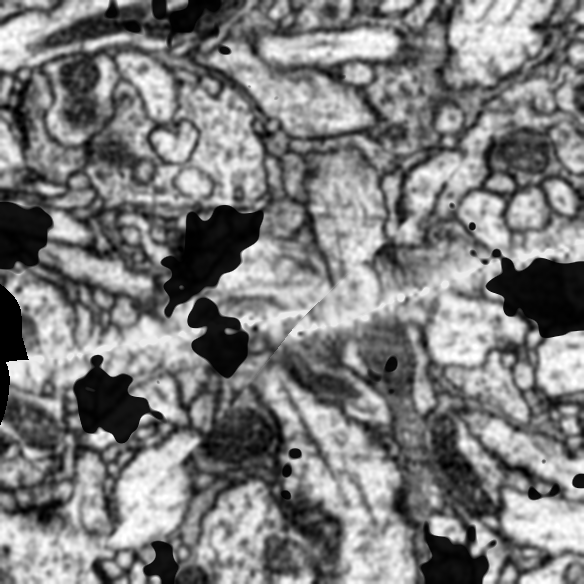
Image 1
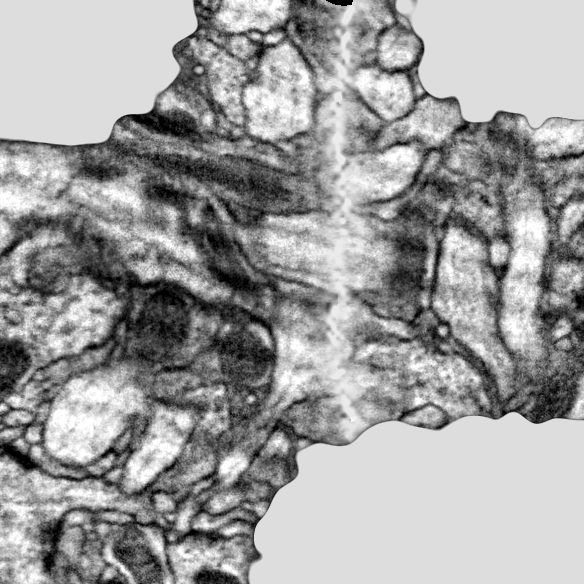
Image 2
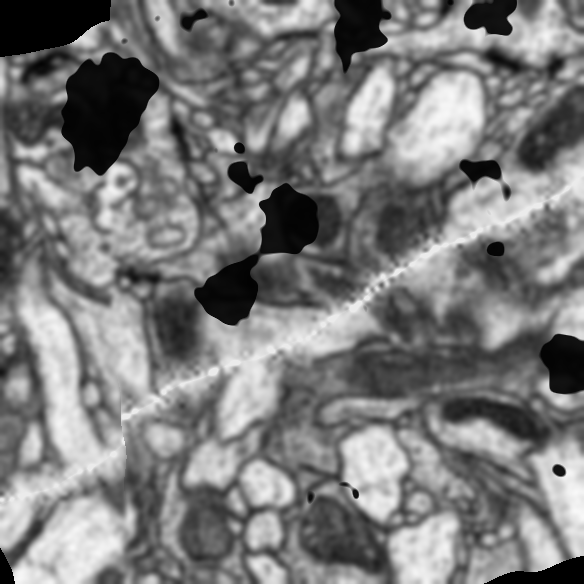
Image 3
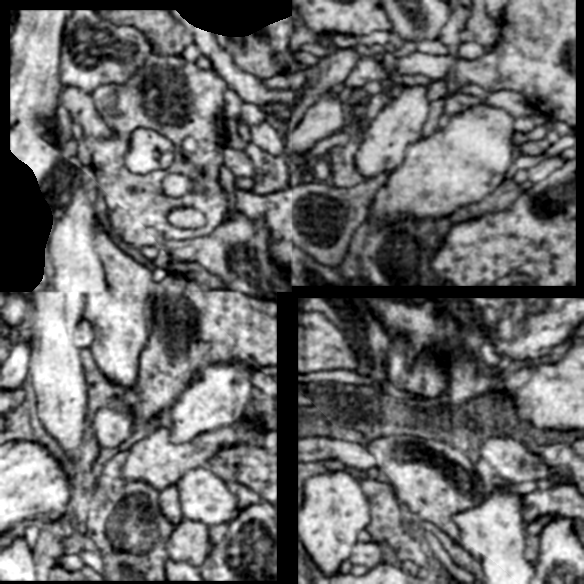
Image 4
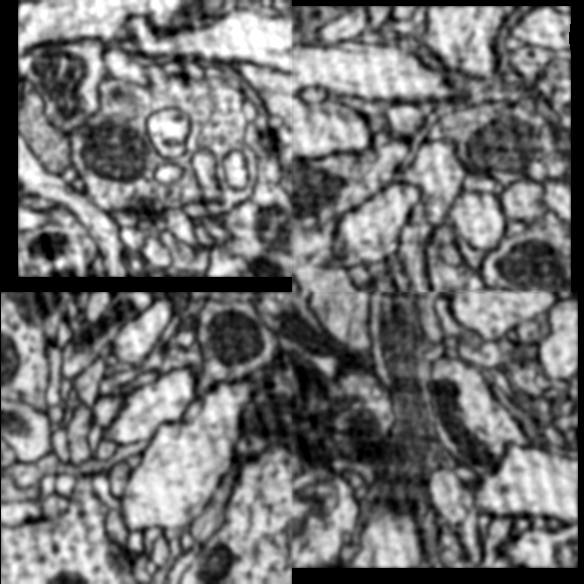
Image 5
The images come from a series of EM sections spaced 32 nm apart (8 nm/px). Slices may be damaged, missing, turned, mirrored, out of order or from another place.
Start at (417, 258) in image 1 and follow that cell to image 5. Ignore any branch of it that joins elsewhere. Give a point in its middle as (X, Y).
(447, 270)

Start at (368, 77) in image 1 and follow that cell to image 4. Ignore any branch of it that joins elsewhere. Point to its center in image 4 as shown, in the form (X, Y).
(84, 335)

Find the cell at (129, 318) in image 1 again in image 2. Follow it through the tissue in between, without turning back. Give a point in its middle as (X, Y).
(253, 492)

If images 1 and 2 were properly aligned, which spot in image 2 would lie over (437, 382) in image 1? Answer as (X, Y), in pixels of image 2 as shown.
(226, 131)

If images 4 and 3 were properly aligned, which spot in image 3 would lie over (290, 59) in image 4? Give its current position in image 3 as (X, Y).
(229, 59)

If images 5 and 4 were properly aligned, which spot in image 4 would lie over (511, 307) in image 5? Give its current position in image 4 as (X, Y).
(338, 534)

